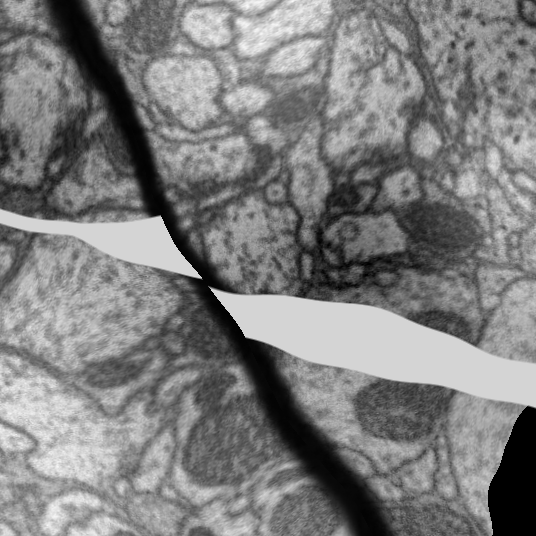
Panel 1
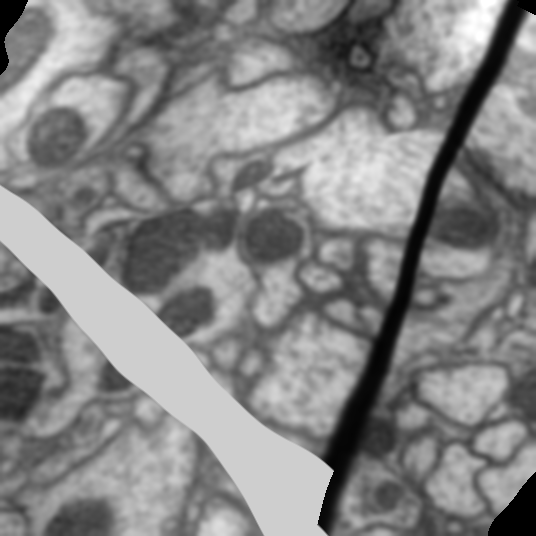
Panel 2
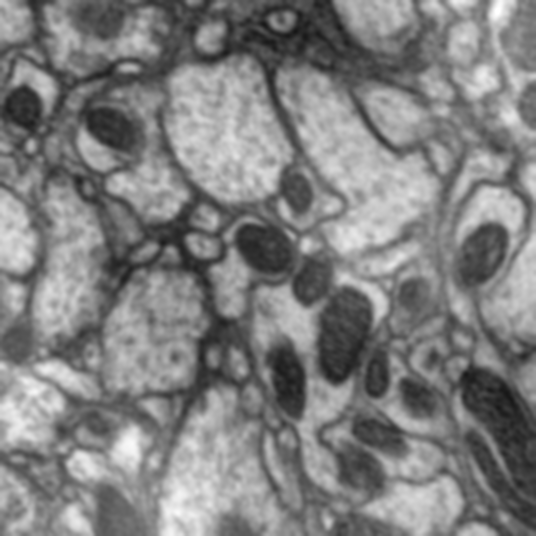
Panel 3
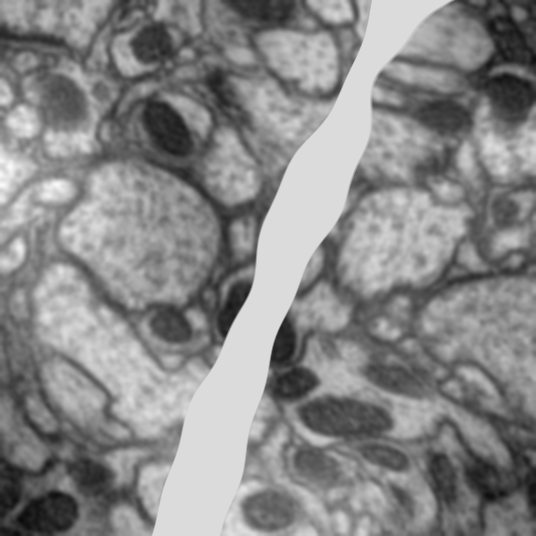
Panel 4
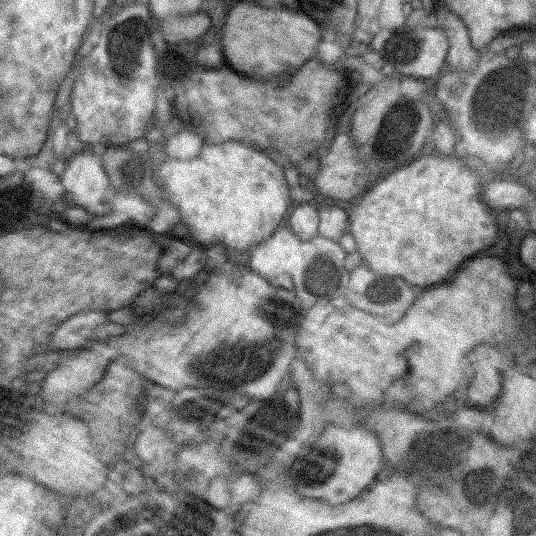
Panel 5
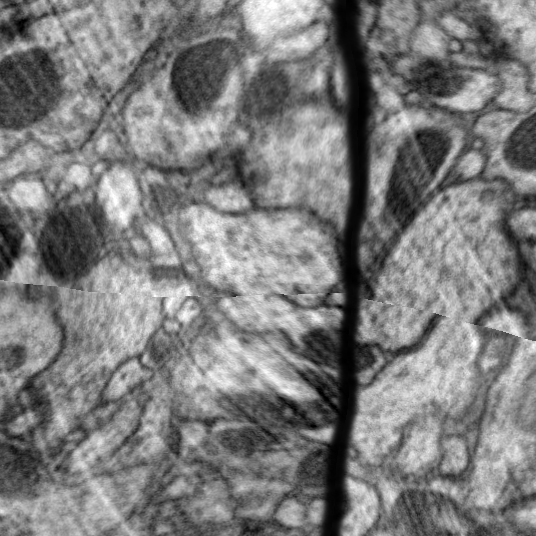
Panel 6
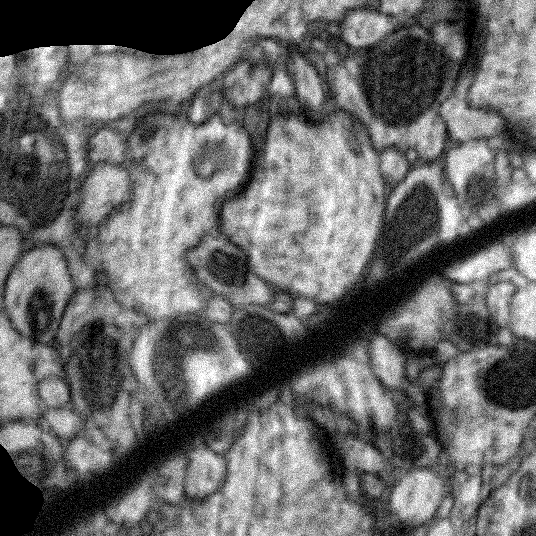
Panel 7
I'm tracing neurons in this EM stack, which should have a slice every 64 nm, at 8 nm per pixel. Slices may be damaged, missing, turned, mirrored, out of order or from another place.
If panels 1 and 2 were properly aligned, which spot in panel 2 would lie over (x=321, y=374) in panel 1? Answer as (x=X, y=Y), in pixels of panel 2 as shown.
(x=155, y=478)

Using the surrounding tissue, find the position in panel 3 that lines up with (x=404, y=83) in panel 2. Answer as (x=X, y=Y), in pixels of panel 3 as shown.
(x=223, y=13)

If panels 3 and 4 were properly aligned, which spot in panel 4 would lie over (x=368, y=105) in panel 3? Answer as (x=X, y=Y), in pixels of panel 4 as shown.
(x=59, y=362)

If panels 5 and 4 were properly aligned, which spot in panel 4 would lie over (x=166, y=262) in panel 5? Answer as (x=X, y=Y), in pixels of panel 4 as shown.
(x=410, y=322)

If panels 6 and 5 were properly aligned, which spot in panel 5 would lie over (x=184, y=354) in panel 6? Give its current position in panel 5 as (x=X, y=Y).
(x=177, y=316)

